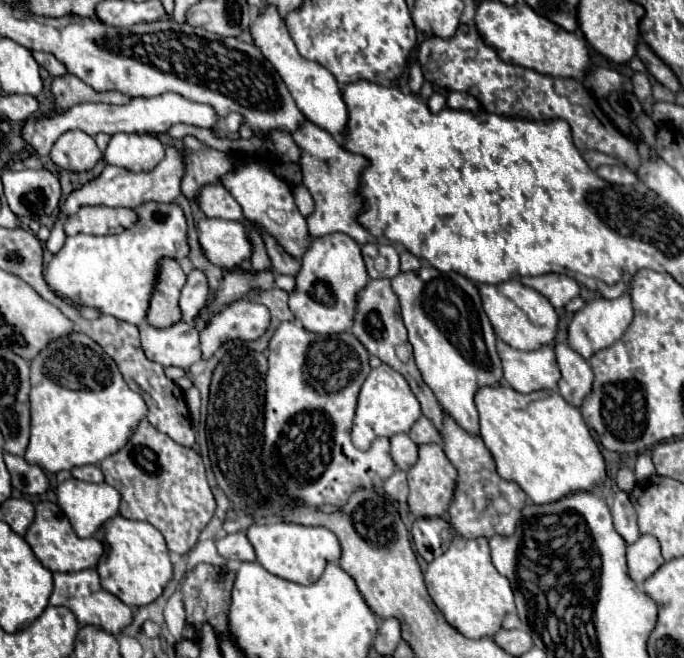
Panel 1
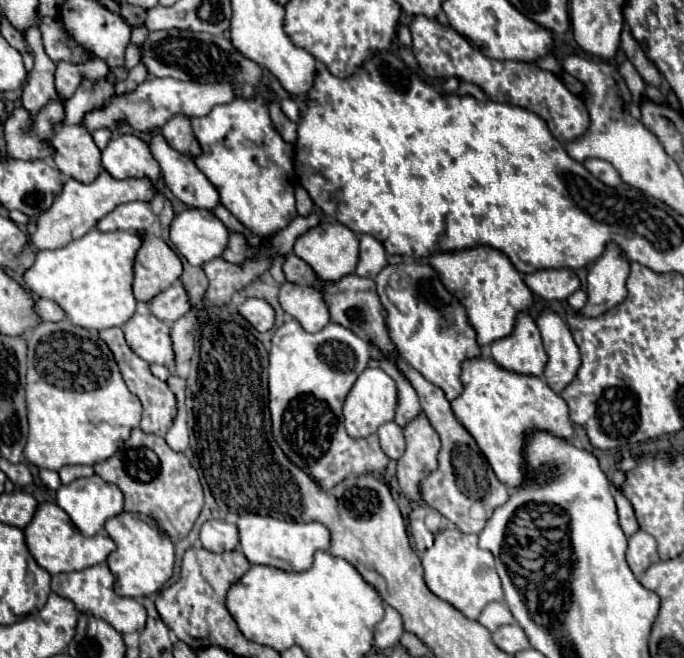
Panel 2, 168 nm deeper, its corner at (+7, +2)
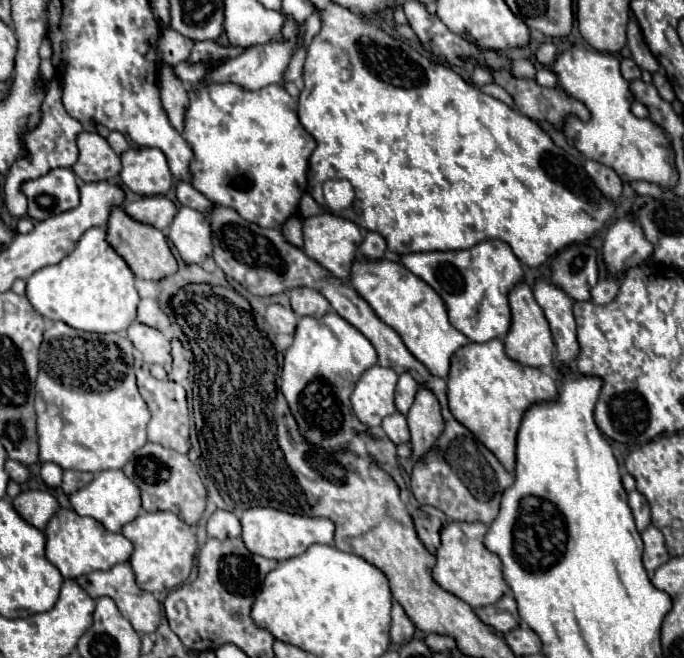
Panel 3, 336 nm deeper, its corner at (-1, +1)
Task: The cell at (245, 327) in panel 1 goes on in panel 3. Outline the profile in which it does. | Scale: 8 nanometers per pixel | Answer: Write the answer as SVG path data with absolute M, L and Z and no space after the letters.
M270 304L266 308L266 316L264 318L266 318L266 322L270 326L274 326L282 334L292 334L294 328L296 328L296 322L298 322L296 314L290 308L284 308L280 304Z

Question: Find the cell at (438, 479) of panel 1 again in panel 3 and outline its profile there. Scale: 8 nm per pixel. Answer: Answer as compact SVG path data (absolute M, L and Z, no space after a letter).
M418 390L416 400L408 412L408 426L412 436L412 460L418 462L436 444L436 438L440 438L440 434L444 432L440 404L430 390Z

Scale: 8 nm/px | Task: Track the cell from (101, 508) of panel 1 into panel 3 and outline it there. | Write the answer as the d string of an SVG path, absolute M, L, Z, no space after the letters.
M104 470L94 476L94 480L70 494L70 504L80 516L90 516L98 520L106 530L120 532L124 524L132 522L140 512L140 490L126 478L122 470Z

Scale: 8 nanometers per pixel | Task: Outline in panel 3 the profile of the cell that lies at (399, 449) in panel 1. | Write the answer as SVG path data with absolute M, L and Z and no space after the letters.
M396 412L396 414L388 416L388 418L384 418L382 430L384 430L384 434L386 434L394 444L406 444L406 442L410 440L406 416L402 416L400 412Z

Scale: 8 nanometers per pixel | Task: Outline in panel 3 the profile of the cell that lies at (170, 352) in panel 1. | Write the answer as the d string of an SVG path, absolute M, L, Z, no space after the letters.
M134 322L128 328L128 338L148 364L166 366L172 362L170 340L160 330L152 326L144 326L142 322Z

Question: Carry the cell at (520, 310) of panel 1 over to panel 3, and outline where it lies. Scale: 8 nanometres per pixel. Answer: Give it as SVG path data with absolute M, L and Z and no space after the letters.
M484 240L468 250L404 254L402 264L442 296L448 308L450 324L466 334L470 342L482 344L508 334L512 324L508 296L512 288L524 282L524 270L506 242Z

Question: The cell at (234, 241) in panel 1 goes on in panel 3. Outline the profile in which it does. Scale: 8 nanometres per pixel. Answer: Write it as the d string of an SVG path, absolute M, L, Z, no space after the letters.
M182 206L174 218L174 222L168 228L168 238L172 240L172 244L178 248L180 256L184 262L192 262L192 264L202 264L208 256L212 256L212 228L208 226L208 218L192 208Z

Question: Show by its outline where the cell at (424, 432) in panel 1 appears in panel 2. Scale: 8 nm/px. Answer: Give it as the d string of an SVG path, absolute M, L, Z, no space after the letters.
M382 359L382 361L370 361L374 367L380 367L380 369L384 369L392 379L394 379L394 383L396 383L396 387L398 387L398 405L396 405L396 423L400 425L400 427L404 427L408 421L412 421L412 417L416 417L416 413L420 413L422 409L420 409L420 401L418 401L418 397L416 397L416 391L412 389L412 385L408 383L408 379L392 365L392 363L388 363L386 359Z

